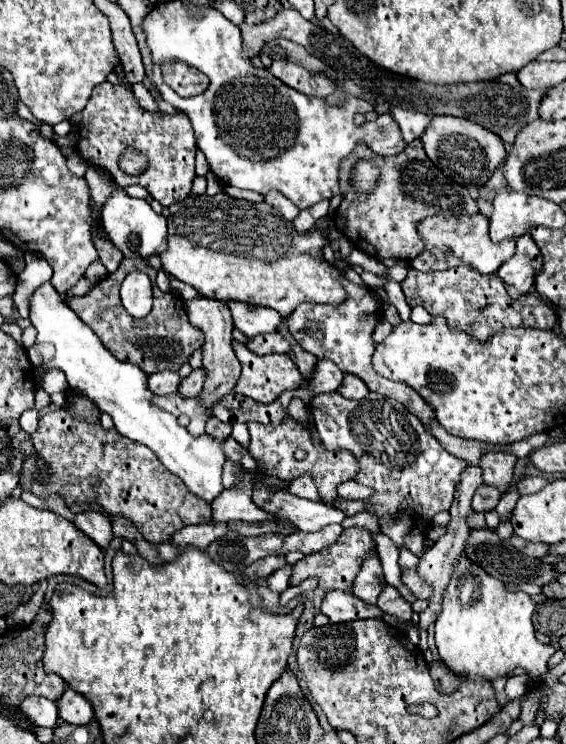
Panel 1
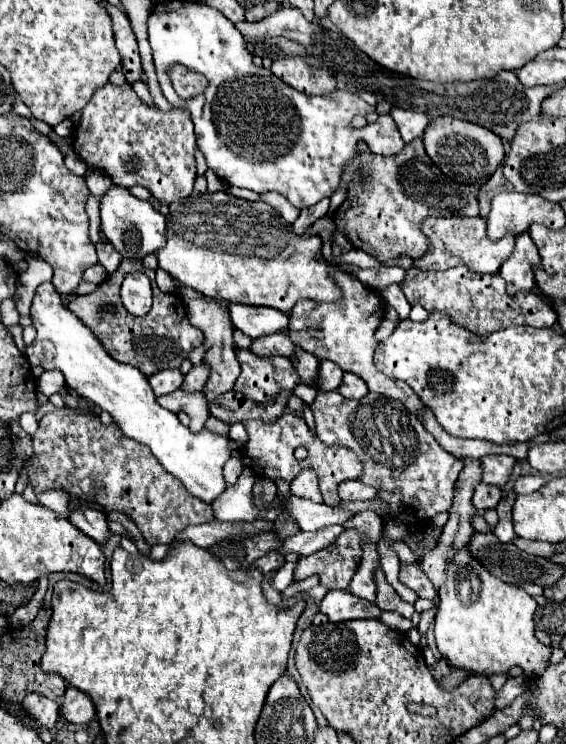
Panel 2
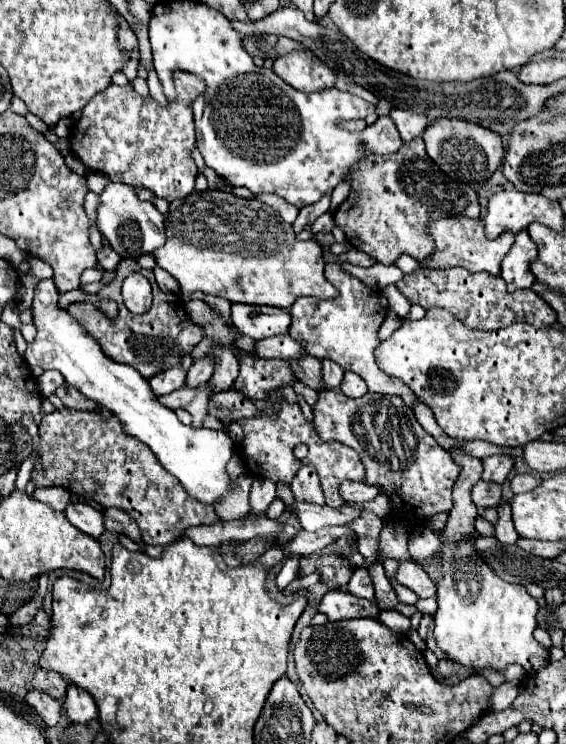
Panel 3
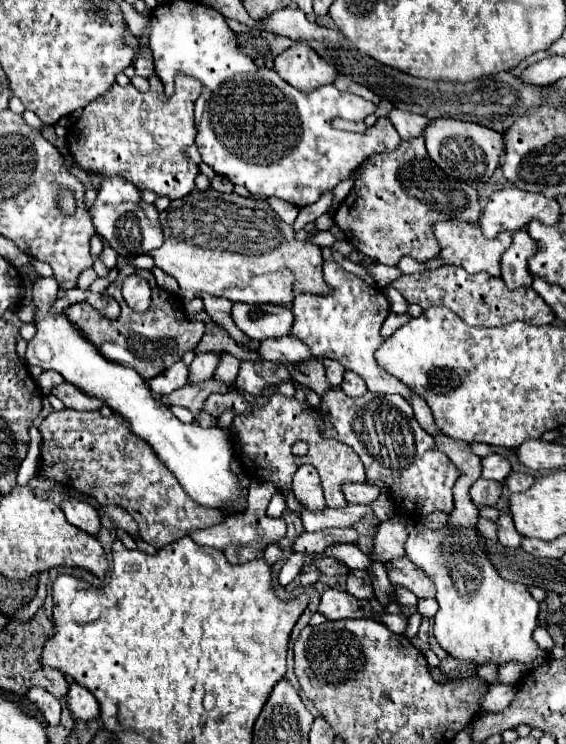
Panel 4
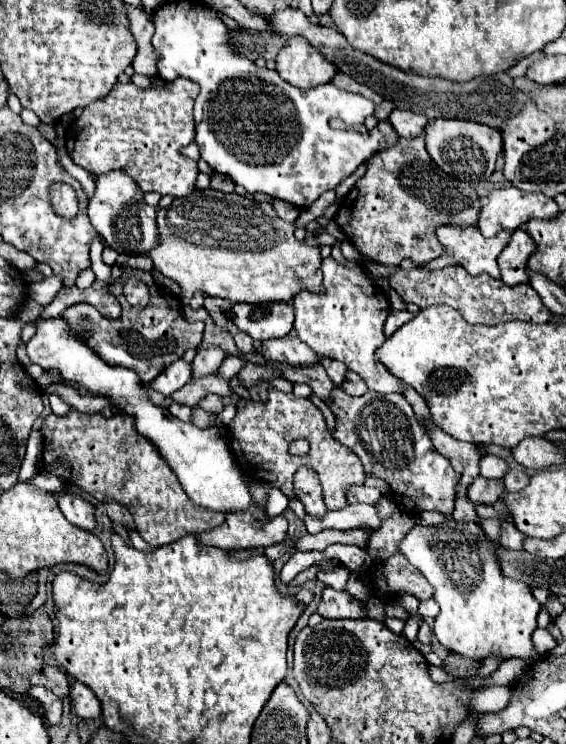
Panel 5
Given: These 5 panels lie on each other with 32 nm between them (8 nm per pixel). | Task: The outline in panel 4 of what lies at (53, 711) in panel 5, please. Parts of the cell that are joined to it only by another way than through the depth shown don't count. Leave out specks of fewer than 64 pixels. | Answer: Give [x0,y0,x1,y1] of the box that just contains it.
[26,686,62,726]

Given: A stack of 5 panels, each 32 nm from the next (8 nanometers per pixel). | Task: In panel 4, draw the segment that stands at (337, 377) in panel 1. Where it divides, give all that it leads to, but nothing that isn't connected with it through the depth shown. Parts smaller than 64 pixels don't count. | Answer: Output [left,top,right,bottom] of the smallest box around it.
[322,358,344,388]

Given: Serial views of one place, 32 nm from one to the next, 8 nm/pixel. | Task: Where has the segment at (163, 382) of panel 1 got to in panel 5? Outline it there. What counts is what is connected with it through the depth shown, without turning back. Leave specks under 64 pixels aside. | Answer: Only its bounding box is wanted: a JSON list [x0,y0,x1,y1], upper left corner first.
[150,358,192,396]

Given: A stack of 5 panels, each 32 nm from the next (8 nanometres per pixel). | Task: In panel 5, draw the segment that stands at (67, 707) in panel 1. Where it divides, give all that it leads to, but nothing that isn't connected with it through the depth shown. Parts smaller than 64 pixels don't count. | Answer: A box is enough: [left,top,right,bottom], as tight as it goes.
[70,682,102,718]

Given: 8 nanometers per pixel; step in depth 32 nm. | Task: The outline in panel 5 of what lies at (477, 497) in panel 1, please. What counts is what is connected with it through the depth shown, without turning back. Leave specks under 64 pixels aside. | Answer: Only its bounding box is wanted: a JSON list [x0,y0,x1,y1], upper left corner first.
[468,476,504,504]

